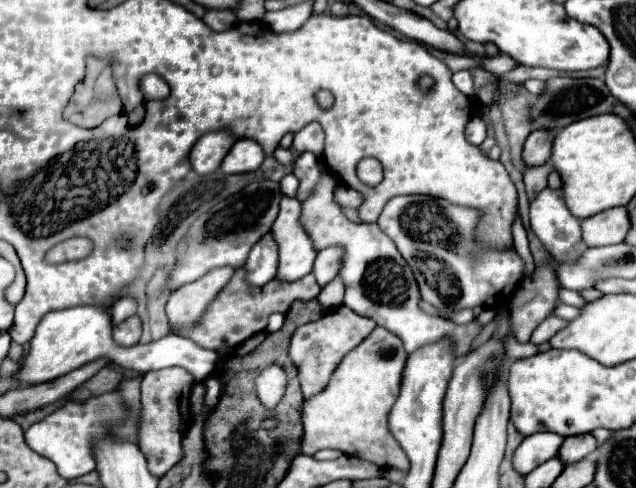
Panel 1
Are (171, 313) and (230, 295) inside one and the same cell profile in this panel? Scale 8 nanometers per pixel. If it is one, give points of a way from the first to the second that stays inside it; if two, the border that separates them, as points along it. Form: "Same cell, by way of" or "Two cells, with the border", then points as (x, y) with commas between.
Two cells, with the border (195, 327), (199, 325), (201, 318), (207, 312), (212, 301), (214, 301), (220, 294), (220, 291), (224, 289), (234, 276)

